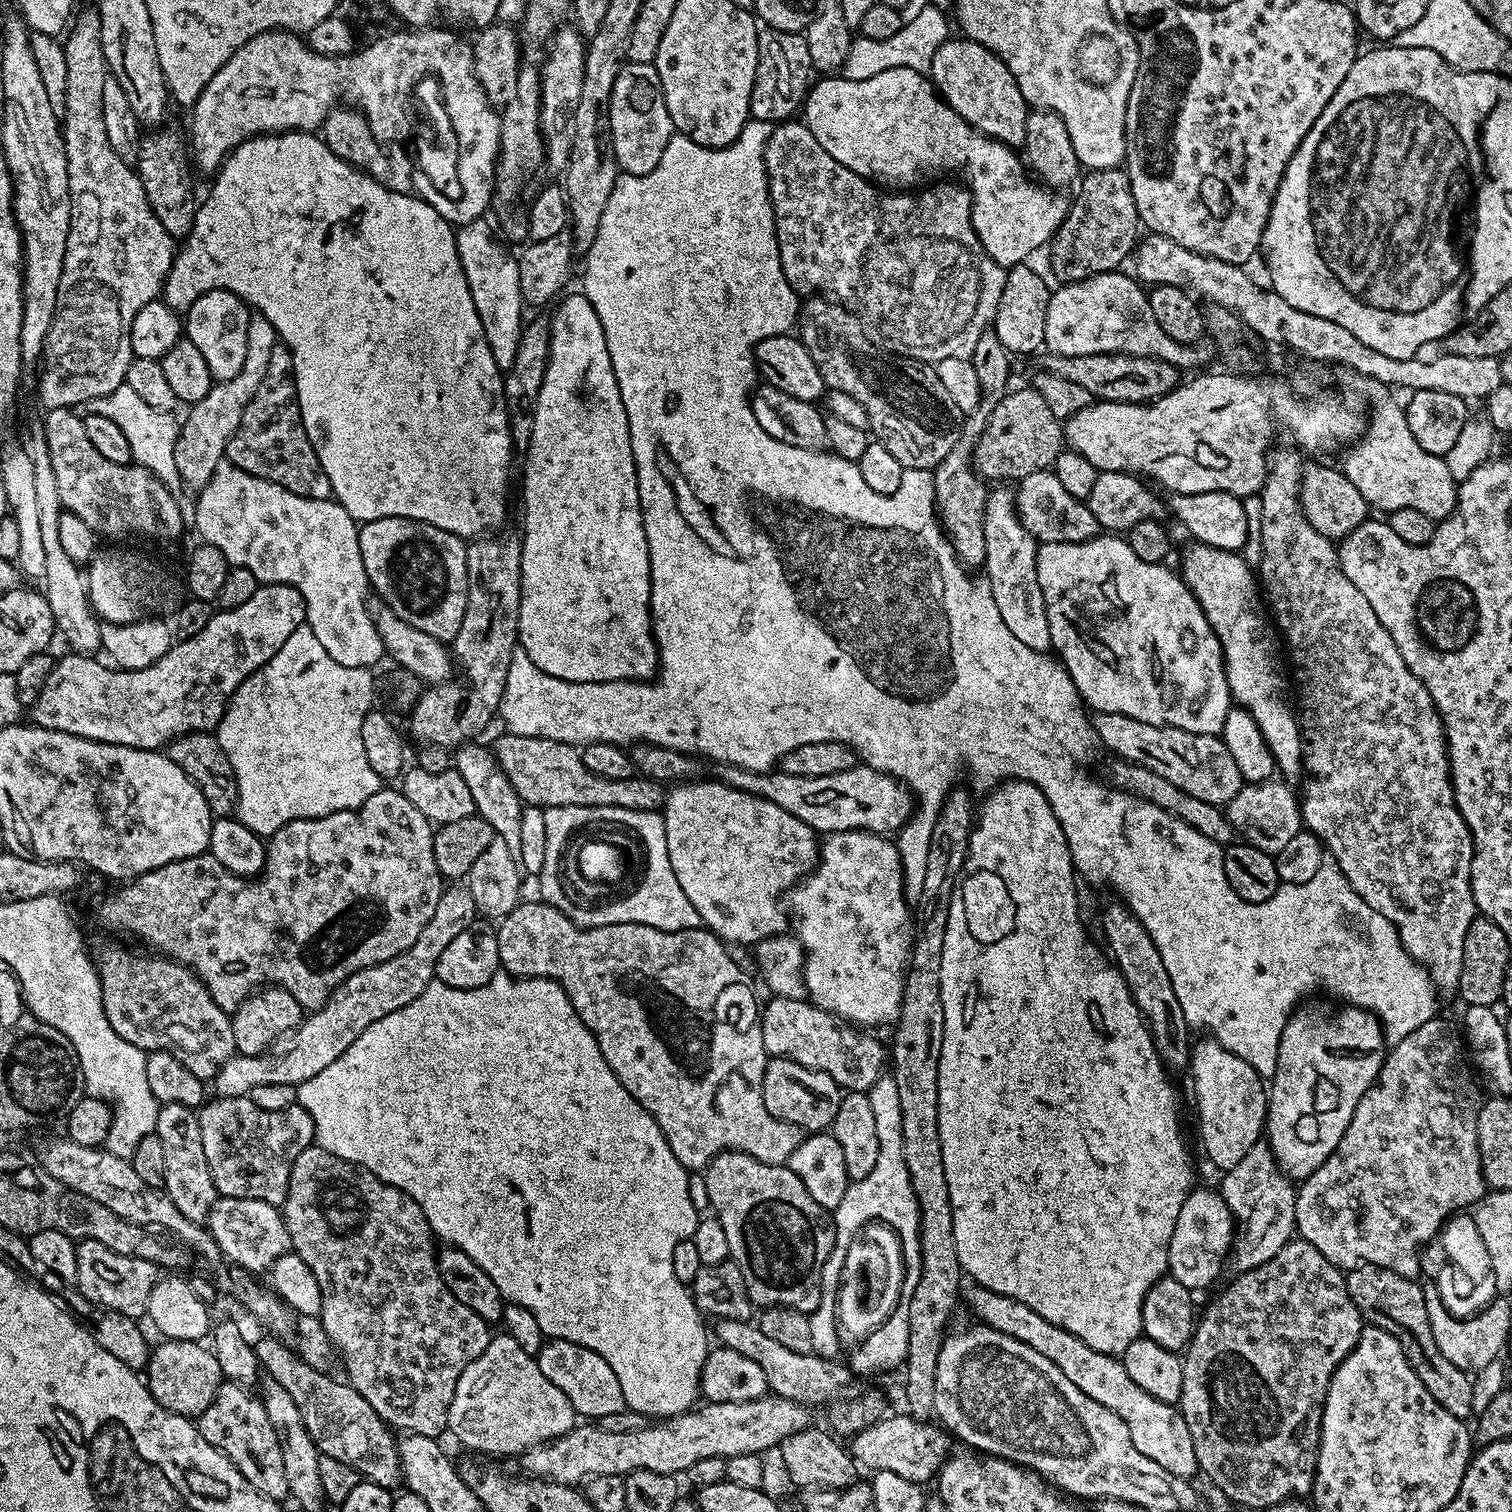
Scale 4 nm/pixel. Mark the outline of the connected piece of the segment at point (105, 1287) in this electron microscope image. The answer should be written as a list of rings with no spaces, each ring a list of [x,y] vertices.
[[[93,1240],[79,1241],[76,1253],[78,1274],[75,1287],[79,1295],[85,1296],[90,1303],[99,1307],[118,1310],[118,1314],[133,1318],[143,1317],[147,1313],[150,1290],[154,1290],[158,1279],[157,1264],[134,1258],[130,1254],[118,1254],[118,1250],[110,1250],[110,1246],[102,1246],[102,1242]]]

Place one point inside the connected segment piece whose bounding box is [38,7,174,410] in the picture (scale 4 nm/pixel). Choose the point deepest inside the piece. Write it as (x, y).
(118, 255)

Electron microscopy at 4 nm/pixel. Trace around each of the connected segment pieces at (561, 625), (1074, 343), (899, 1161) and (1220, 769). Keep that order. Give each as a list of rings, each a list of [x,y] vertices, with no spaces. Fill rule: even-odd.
[[[583,294],[576,296],[565,295],[563,299],[555,305],[556,317],[550,320],[550,350],[548,351],[548,365],[546,366],[546,378],[542,382],[542,390],[538,394],[536,403],[536,413],[534,414],[534,430],[530,434],[526,445],[528,451],[528,461],[524,464],[524,536],[520,540],[520,613],[518,614],[518,644],[546,674],[550,674],[559,680],[566,682],[614,682],[615,680],[643,680],[651,681],[658,671],[656,651],[656,639],[652,637],[652,611],[648,608],[650,602],[650,554],[648,553],[648,543],[646,542],[646,530],[642,522],[642,510],[640,509],[640,499],[638,498],[638,478],[636,477],[636,467],[634,466],[634,454],[630,446],[630,426],[626,418],[626,406],[622,406],[622,394],[618,394],[618,378],[614,378],[614,366],[610,362],[610,354],[606,350],[606,334],[602,330],[602,322],[598,322],[598,314],[594,314],[594,306]]]
[[[1123,271],[1103,272],[1097,276],[1086,278],[1082,282],[1074,282],[1073,284],[1060,284],[1055,291],[1052,292],[1050,298],[1050,306],[1046,310],[1046,338],[1044,339],[1044,348],[1054,356],[1077,356],[1078,354],[1106,354],[1107,352],[1117,352],[1118,354],[1130,354],[1131,356],[1149,356],[1150,358],[1158,358],[1162,362],[1170,362],[1175,368],[1187,370],[1187,368],[1196,368],[1199,364],[1204,364],[1211,358],[1213,349],[1207,348],[1207,343],[1183,344],[1182,342],[1174,342],[1174,338],[1170,338],[1170,334],[1166,334],[1162,330],[1162,326],[1158,326],[1158,322],[1154,318],[1154,310],[1150,310],[1150,302],[1148,301],[1148,292],[1131,275],[1123,276]]]
[[[881,1073],[879,1079],[876,1080],[874,1086],[868,1090],[868,1097],[870,1098],[870,1106],[873,1107],[874,1122],[877,1124],[878,1137],[878,1157],[870,1175],[860,1180],[851,1181],[846,1190],[845,1197],[842,1198],[836,1209],[834,1209],[832,1217],[833,1224],[840,1224],[835,1231],[836,1241],[832,1243],[830,1254],[824,1263],[822,1270],[822,1278],[820,1279],[820,1301],[815,1310],[809,1315],[810,1335],[814,1337],[814,1349],[817,1353],[836,1354],[840,1348],[840,1336],[838,1325],[833,1321],[832,1306],[838,1306],[838,1298],[840,1296],[832,1296],[836,1284],[836,1280],[846,1282],[850,1279],[848,1275],[842,1270],[842,1254],[846,1250],[848,1238],[850,1234],[856,1234],[856,1226],[858,1224],[890,1224],[892,1228],[896,1226],[898,1230],[892,1230],[894,1234],[898,1234],[898,1242],[900,1242],[900,1278],[904,1280],[906,1288],[906,1306],[910,1306],[910,1298],[914,1298],[914,1286],[918,1286],[918,1274],[920,1273],[920,1211],[918,1210],[917,1198],[914,1196],[914,1190],[910,1183],[910,1174],[906,1167],[906,1160],[903,1157],[902,1151],[902,1106],[899,1105],[898,1086],[894,1083],[894,1078],[891,1073]]]
[[[1109,712],[1095,713],[1092,729],[1096,731],[1099,743],[1103,747],[1105,744],[1113,752],[1113,757],[1146,766],[1146,770],[1154,770],[1154,774],[1174,782],[1178,790],[1186,790],[1186,794],[1194,794],[1194,798],[1202,802],[1226,806],[1230,798],[1234,798],[1234,794],[1238,794],[1238,790],[1245,785],[1242,774],[1238,774],[1234,757],[1230,750],[1226,750],[1220,736],[1190,734],[1177,728],[1150,726],[1150,722],[1138,722],[1138,718]]]

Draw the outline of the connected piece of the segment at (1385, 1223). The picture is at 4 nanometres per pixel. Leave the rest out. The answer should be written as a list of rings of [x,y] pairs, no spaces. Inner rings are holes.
[[[1433,1018],[1430,1022],[1418,1026],[1418,1030],[1414,1030],[1414,1034],[1406,1034],[1406,1038],[1402,1038],[1402,1042],[1391,1045],[1392,1053],[1389,1051],[1385,1055],[1384,1065],[1380,1067],[1376,1081],[1368,1087],[1366,1094],[1362,1094],[1362,1098],[1354,1110],[1354,1118],[1350,1118],[1350,1126],[1346,1126],[1346,1134],[1342,1134],[1342,1142],[1338,1142],[1338,1146],[1332,1151],[1330,1158],[1326,1158],[1326,1162],[1322,1162],[1322,1166],[1318,1166],[1318,1170],[1314,1170],[1314,1174],[1307,1176],[1299,1185],[1296,1194],[1296,1231],[1299,1239],[1310,1242],[1310,1246],[1322,1250],[1322,1254],[1326,1254],[1326,1258],[1330,1258],[1330,1262],[1341,1270],[1351,1270],[1360,1264],[1373,1264],[1382,1266],[1386,1270],[1394,1270],[1394,1274],[1419,1277],[1421,1275],[1420,1253],[1424,1245],[1431,1244],[1437,1239],[1438,1233],[1449,1217],[1471,1209],[1486,1195],[1486,1185],[1480,1165],[1480,1151],[1478,1150],[1478,1130],[1476,1129],[1482,1103],[1481,1085],[1470,1067],[1470,1060],[1466,1055],[1466,1044],[1457,1025],[1455,1028],[1454,1025],[1447,1024],[1446,1021],[1440,1019]]]

